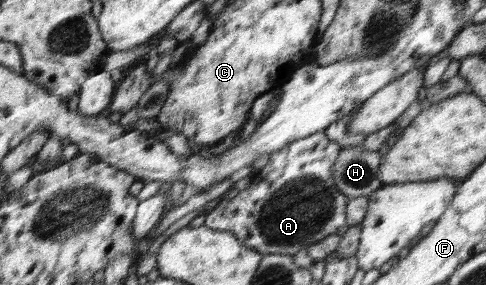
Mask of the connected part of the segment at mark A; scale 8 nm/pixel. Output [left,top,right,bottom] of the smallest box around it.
[205,131,347,255]

